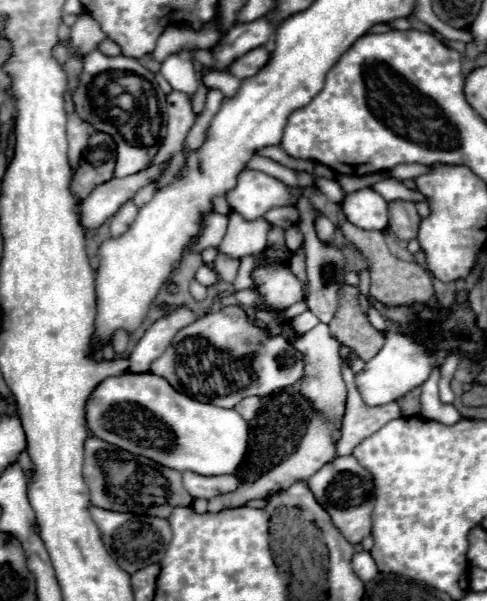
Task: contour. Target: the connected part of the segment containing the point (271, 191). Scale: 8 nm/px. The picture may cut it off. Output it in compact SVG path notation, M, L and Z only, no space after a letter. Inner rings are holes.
M256 170L240 172L236 188L226 192L226 200L244 220L256 220L272 208L294 204L294 196L284 182Z

